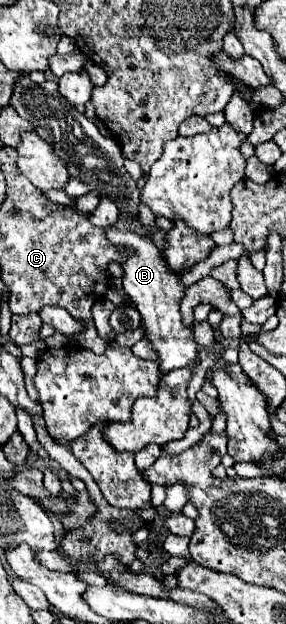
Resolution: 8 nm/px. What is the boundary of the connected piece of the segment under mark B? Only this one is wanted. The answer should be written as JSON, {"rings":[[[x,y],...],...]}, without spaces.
{"rings":[[[119,219],[113,225],[105,227],[103,231],[109,243],[117,247],[119,251],[123,251],[127,257],[121,263],[123,287],[125,287],[125,293],[135,301],[137,311],[141,313],[141,321],[147,331],[145,337],[149,337],[149,341],[153,343],[153,347],[157,347],[157,353],[161,355],[161,363],[159,363],[161,373],[177,369],[177,367],[189,367],[189,363],[193,363],[197,355],[197,345],[193,341],[193,333],[181,323],[179,303],[185,295],[185,287],[179,281],[179,275],[173,269],[169,269],[161,251],[149,237],[139,235],[131,229],[119,229]]]}

